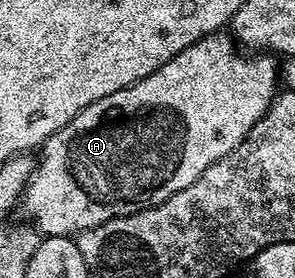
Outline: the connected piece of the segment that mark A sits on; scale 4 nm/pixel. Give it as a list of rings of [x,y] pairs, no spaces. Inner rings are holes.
[[[227,33],[207,34],[202,40],[190,44],[190,48],[178,52],[178,56],[166,60],[166,64],[162,64],[162,68],[150,72],[150,76],[146,76],[142,80],[114,92],[114,96],[106,96],[102,100],[90,104],[82,112],[78,112],[78,116],[74,116],[74,120],[70,120],[70,124],[66,124],[66,128],[54,132],[54,136],[47,138],[39,151],[39,154],[41,153],[40,162],[38,158],[32,171],[32,179],[25,190],[24,205],[26,204],[26,214],[29,218],[27,221],[44,236],[75,236],[81,234],[83,230],[93,230],[111,218],[121,218],[127,214],[137,214],[140,210],[149,210],[152,206],[170,200],[170,196],[182,192],[182,188],[190,188],[190,184],[194,184],[194,180],[198,180],[198,176],[202,176],[202,172],[206,172],[206,168],[210,168],[210,164],[214,164],[218,160],[222,160],[222,156],[234,152],[234,148],[238,148],[238,144],[242,144],[242,140],[248,138],[250,128],[254,128],[254,124],[258,120],[262,120],[262,116],[270,108],[270,104],[278,93],[278,87],[276,87],[276,82],[278,86],[277,59],[268,52],[248,56],[252,58],[246,58],[239,52],[242,53],[238,49],[237,43]]]

